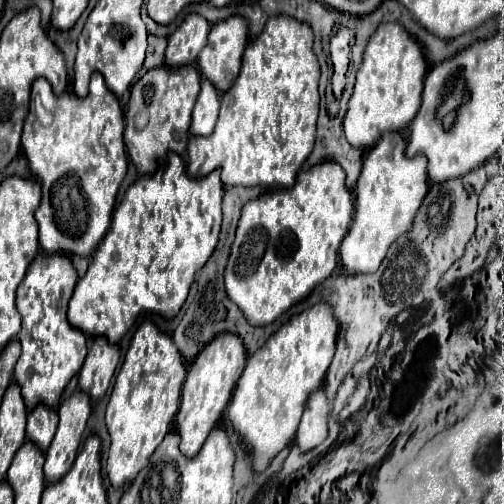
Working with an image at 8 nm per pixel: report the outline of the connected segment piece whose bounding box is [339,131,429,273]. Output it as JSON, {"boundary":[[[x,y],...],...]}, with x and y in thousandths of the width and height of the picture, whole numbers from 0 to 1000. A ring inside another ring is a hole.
{"boundary":[[[772,260],[732,296],[716,351],[704,367],[704,431],[677,482],[677,526],[688,542],[740,542],[752,534],[776,482],[812,458],[819,431],[847,383],[847,312],[804,308],[804,276]]]}

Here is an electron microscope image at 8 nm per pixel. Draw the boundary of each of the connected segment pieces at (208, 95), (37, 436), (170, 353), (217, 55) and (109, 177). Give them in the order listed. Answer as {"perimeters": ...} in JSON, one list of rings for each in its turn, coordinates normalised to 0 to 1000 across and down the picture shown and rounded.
{"perimeters":[[[[411,157],[399,161],[399,185],[387,200],[383,216],[383,240],[379,240],[379,268],[419,268],[427,252],[427,236],[435,224],[435,181],[411,165]]],[[[73,804],[54,827],[54,871],[89,895],[109,863],[113,815],[93,804]]],[[[284,637],[260,673],[208,815],[208,839],[220,863],[212,946],[228,970],[268,950],[323,875],[327,859],[339,851],[343,827],[355,812],[367,740],[363,708],[347,681],[339,681],[339,669],[319,661],[308,641]]],[[[458,30],[419,54],[411,89],[395,105],[399,145],[438,185],[446,185],[474,149],[478,113],[490,89],[490,62],[494,46],[474,30]]],[[[196,145],[181,149],[177,188],[165,196],[145,185],[109,188],[101,181],[101,169],[89,157],[69,157],[65,185],[73,185],[85,212],[105,224],[105,248],[97,256],[81,252],[69,228],[58,224],[50,236],[46,276],[42,276],[42,292],[58,319],[58,331],[77,351],[81,371],[85,371],[81,411],[73,415],[73,427],[69,427],[77,442],[77,482],[97,502],[141,498],[149,506],[177,506],[212,462],[228,395],[232,395],[232,375],[252,343],[252,304],[248,304],[248,284],[244,284],[248,248],[244,248],[240,208],[232,192],[212,177],[204,149]]]]}

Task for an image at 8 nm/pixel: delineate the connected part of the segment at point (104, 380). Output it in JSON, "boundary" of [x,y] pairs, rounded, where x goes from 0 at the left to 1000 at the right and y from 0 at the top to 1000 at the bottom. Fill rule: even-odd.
{"boundary":[[[192,669],[181,681],[169,720],[157,736],[157,768],[173,776],[185,796],[200,792],[220,760],[232,720],[236,720],[236,688],[212,681],[212,673],[204,669]]]}

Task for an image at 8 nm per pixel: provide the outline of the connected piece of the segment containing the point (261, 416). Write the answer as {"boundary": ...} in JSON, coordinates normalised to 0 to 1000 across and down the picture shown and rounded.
{"boundary":[[[633,601],[558,645],[530,681],[490,712],[454,800],[454,831],[502,903],[502,931],[522,935],[534,915],[585,867],[613,780],[641,764],[665,700],[669,641],[649,601]]]}

